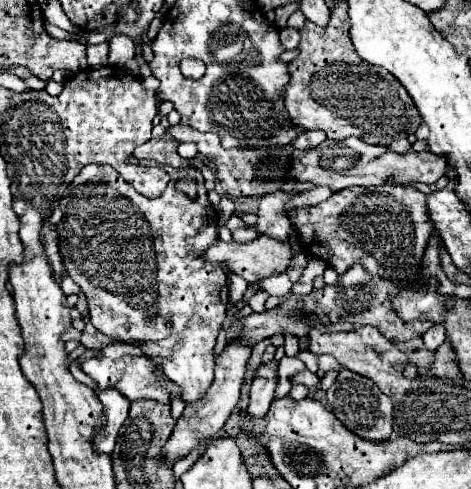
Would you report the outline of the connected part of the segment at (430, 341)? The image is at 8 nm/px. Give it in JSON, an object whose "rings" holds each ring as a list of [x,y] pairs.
{"rings":[[[440,321],[437,324],[433,325],[422,335],[422,339],[424,339],[424,343],[428,345],[428,349],[430,351],[434,351],[434,349],[438,349],[442,343],[444,343],[444,339],[446,339],[446,331],[444,331],[444,322]]]}

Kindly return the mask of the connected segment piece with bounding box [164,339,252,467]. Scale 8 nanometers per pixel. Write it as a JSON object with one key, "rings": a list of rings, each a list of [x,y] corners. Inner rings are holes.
{"rings":[[[236,339],[230,345],[226,345],[224,351],[216,357],[214,381],[212,381],[210,389],[206,391],[206,395],[200,401],[196,401],[192,405],[186,405],[182,419],[178,419],[178,423],[174,427],[174,433],[172,433],[170,441],[166,443],[166,453],[164,453],[166,465],[172,467],[178,459],[186,457],[190,453],[190,449],[194,449],[200,441],[204,441],[204,439],[210,441],[218,435],[218,431],[224,427],[230,413],[238,405],[240,387],[244,383],[244,373],[246,373],[246,363],[250,359],[250,353],[252,353],[252,347],[244,345],[244,343],[238,343],[238,339]]]}

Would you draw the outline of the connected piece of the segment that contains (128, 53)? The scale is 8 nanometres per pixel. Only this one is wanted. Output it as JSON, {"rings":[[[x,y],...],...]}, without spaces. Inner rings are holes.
{"rings":[[[114,35],[110,41],[110,53],[108,53],[108,65],[112,67],[124,67],[126,61],[134,59],[135,44],[127,35]]]}

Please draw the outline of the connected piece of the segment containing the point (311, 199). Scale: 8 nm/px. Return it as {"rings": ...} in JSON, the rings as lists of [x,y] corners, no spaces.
{"rings":[[[314,187],[314,189],[310,189],[310,191],[302,191],[302,193],[294,195],[294,197],[286,203],[284,213],[290,215],[290,211],[292,211],[292,209],[296,211],[296,207],[312,207],[312,205],[318,205],[320,201],[326,201],[330,195],[332,195],[332,189],[320,189],[320,187]]]}

